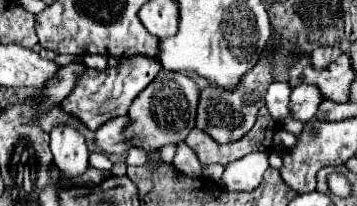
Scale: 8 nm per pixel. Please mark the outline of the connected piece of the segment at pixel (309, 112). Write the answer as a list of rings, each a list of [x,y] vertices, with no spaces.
[[[297,86],[291,92],[291,102],[289,102],[289,112],[293,114],[295,120],[307,122],[315,116],[317,106],[323,98],[319,98],[319,90],[315,90],[315,86]]]

